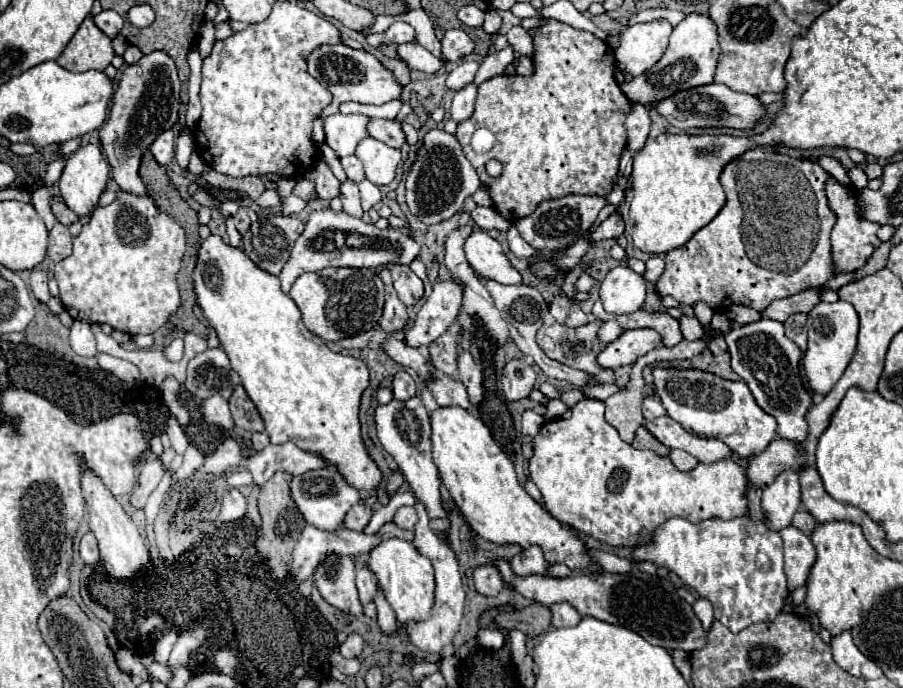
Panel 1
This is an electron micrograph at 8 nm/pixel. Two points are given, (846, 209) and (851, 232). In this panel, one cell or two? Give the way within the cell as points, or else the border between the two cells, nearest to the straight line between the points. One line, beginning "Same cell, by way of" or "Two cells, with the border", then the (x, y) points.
Same cell, by way of (852, 218)

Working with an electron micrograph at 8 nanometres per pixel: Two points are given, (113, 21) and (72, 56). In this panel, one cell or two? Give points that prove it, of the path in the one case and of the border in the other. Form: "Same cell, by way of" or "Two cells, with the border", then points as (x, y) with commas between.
Two cells, with the border (91, 15), (95, 25), (112, 40)

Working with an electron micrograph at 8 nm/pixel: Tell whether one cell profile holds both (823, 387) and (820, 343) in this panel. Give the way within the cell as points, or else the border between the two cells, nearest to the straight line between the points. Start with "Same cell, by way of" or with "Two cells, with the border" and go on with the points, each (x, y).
Same cell, by way of (823, 371)

